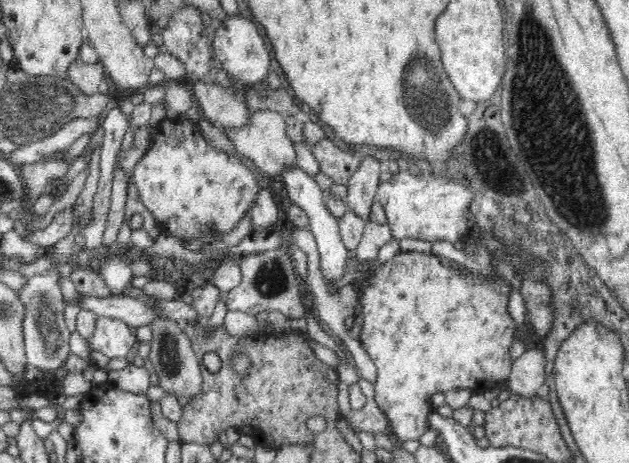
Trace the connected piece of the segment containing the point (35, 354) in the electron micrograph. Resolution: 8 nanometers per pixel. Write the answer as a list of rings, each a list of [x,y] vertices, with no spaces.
[[[48,271],[45,275],[28,278],[28,282],[20,289],[18,294],[26,309],[23,324],[23,339],[25,339],[25,356],[28,364],[53,372],[65,364],[65,358],[69,358],[69,337],[71,331],[66,326],[64,312],[66,303],[61,292],[59,280],[61,276],[54,271]]]

